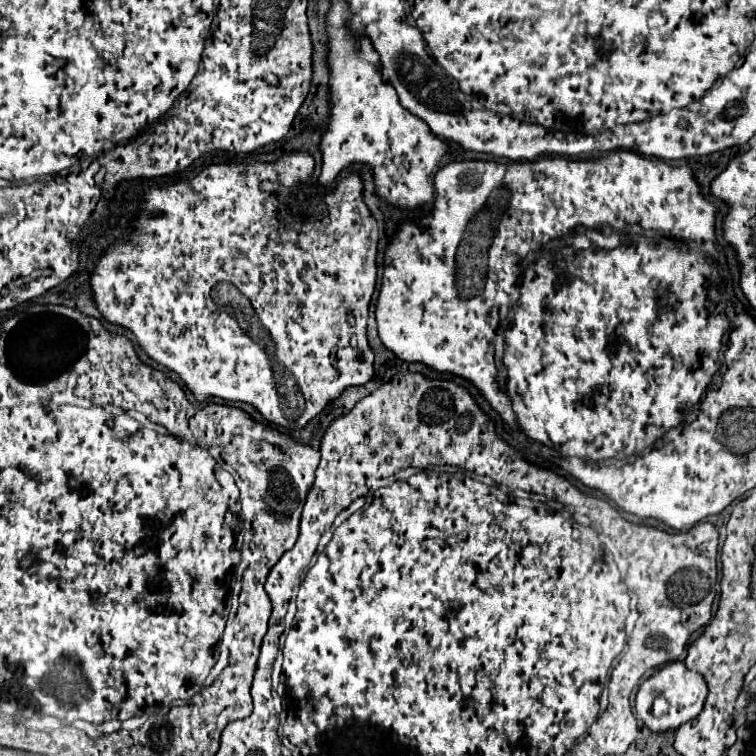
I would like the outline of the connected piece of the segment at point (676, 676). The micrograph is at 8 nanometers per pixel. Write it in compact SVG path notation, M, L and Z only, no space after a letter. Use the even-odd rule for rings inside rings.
M673 661L673 663L665 665L663 669L655 671L647 681L641 683L641 687L637 691L635 709L651 733L665 733L665 731L679 729L679 725L683 725L685 721L693 721L701 713L705 697L707 697L707 683L705 683L703 675L687 669L683 661ZM657 699L663 699L667 703L665 711L655 709Z

